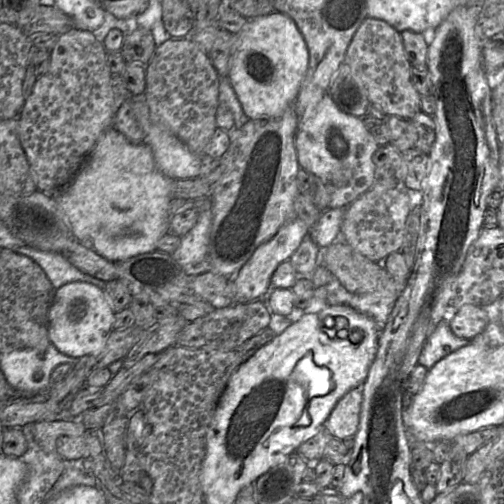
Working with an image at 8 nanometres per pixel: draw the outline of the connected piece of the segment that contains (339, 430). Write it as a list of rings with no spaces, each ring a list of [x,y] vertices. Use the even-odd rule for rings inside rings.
[[[362,386],[347,392],[335,405],[325,423],[333,438],[348,440],[353,438],[359,428],[362,403]]]

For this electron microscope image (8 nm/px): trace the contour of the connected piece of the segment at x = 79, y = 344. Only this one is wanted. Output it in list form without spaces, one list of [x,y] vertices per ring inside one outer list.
[[[71,282],[54,291],[48,314],[50,342],[63,354],[81,358],[101,351],[114,329],[115,312],[101,289],[87,282]]]

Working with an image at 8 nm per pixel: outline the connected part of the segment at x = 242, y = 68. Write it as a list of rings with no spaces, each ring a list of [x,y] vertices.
[[[272,12],[249,19],[237,34],[230,58],[228,79],[249,119],[277,117],[294,104],[308,64],[308,47],[295,21],[284,13]]]

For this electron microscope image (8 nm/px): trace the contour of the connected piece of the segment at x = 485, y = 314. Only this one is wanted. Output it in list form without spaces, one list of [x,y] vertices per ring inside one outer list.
[[[465,305],[448,318],[448,323],[457,337],[472,340],[484,331],[491,320],[492,314],[489,310]]]

